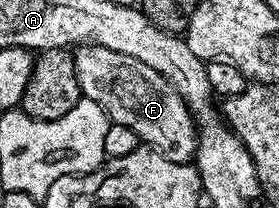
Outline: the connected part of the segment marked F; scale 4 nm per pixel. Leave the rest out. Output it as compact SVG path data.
M94 43L78 46L73 51L73 60L82 96L95 101L95 105L104 109L112 122L127 125L127 129L134 131L142 144L160 151L171 161L188 163L194 158L197 149L197 124L185 105L185 99L171 86L167 77L163 77L163 73L151 69L151 65L143 65L143 61L135 61L135 57L123 57L123 53L115 53L115 49L103 49Z

